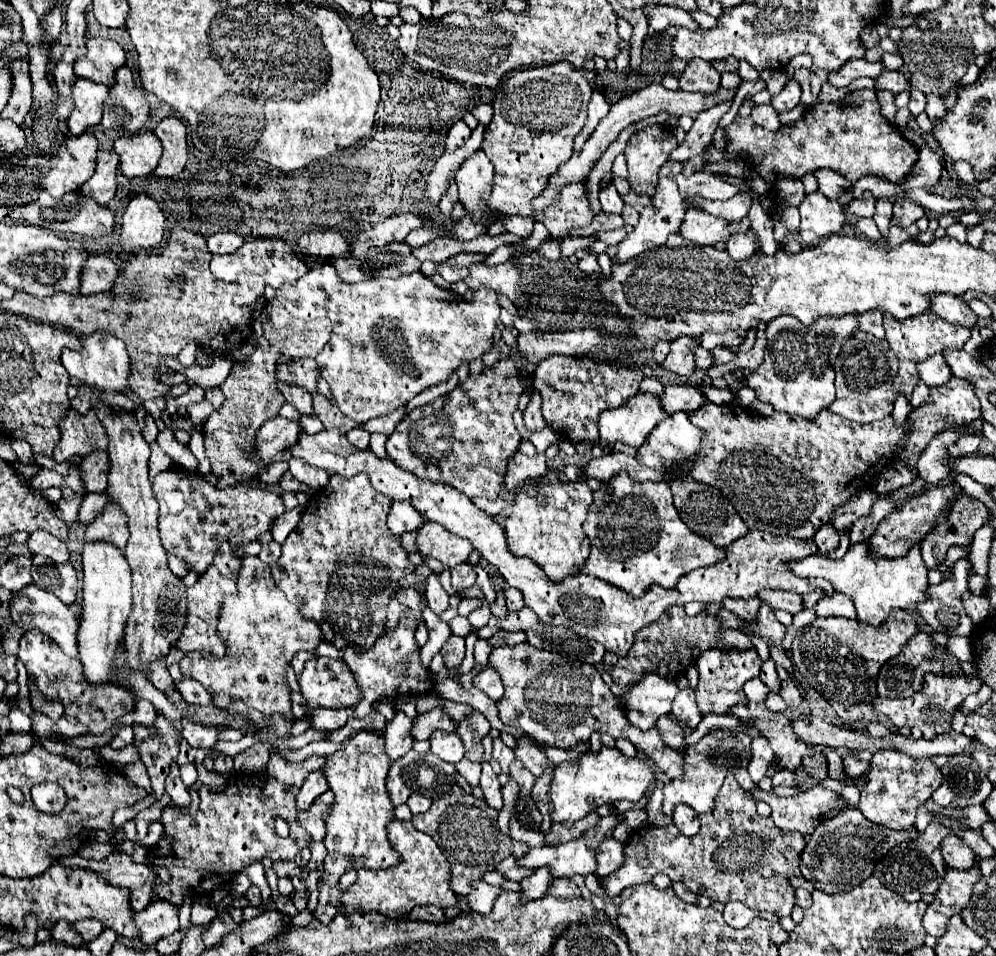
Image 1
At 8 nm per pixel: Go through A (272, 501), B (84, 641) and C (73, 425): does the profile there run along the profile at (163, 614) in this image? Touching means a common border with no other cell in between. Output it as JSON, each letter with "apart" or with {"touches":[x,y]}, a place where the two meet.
{"A":{"touches":[158,517]},"B":{"touches":[130,589]},"C":{"touches":[102,427]}}

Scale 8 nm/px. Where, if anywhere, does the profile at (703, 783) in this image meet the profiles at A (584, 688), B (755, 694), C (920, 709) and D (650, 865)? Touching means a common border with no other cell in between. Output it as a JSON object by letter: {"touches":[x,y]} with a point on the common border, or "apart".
{"A":{"touches":[682,768]},"B":"apart","C":"apart","D":{"touches":[713,799]}}

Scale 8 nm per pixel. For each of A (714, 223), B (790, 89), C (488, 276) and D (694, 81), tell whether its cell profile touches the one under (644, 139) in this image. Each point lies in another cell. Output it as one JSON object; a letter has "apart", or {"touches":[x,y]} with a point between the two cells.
{"A":"apart","B":"apart","C":"apart","D":"apart"}

